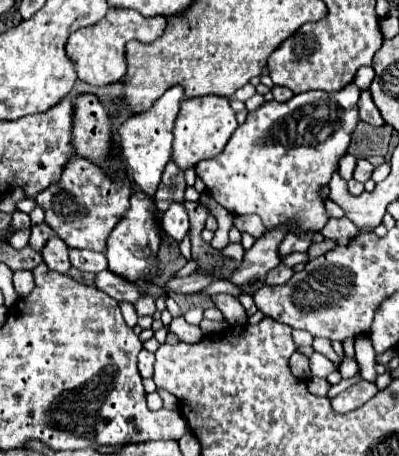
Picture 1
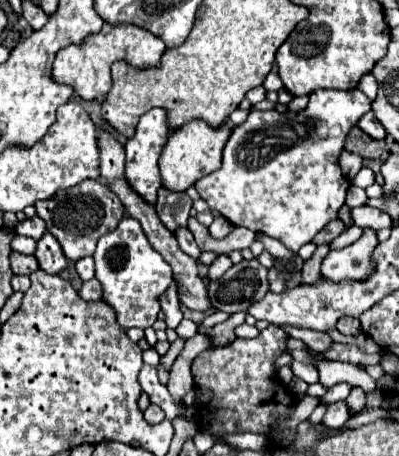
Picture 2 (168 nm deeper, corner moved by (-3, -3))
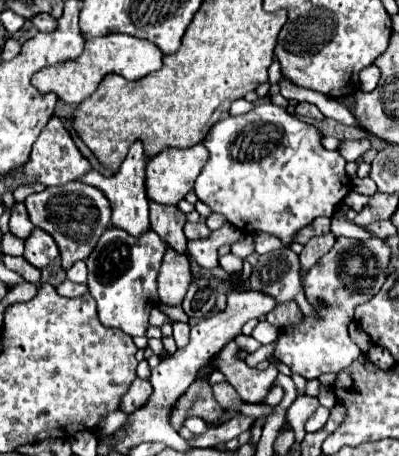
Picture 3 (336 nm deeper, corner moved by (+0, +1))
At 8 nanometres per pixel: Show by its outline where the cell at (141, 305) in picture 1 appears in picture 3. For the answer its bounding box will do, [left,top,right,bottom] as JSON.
[87,228,167,338]

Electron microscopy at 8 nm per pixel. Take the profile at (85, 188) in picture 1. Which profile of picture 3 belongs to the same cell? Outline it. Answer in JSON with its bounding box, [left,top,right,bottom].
[27,180,111,270]

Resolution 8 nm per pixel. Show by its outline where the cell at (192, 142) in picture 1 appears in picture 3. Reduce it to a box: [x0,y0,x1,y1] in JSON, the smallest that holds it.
[145,144,207,206]

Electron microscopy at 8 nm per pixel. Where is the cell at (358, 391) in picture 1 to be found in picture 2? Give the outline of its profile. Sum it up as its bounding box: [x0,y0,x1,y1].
[324,400,354,428]

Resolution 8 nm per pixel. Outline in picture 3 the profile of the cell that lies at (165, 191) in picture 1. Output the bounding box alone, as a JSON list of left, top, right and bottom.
[151,202,187,254]

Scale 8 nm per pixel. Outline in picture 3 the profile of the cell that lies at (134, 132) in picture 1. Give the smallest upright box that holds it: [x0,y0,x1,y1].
[81,142,151,238]

